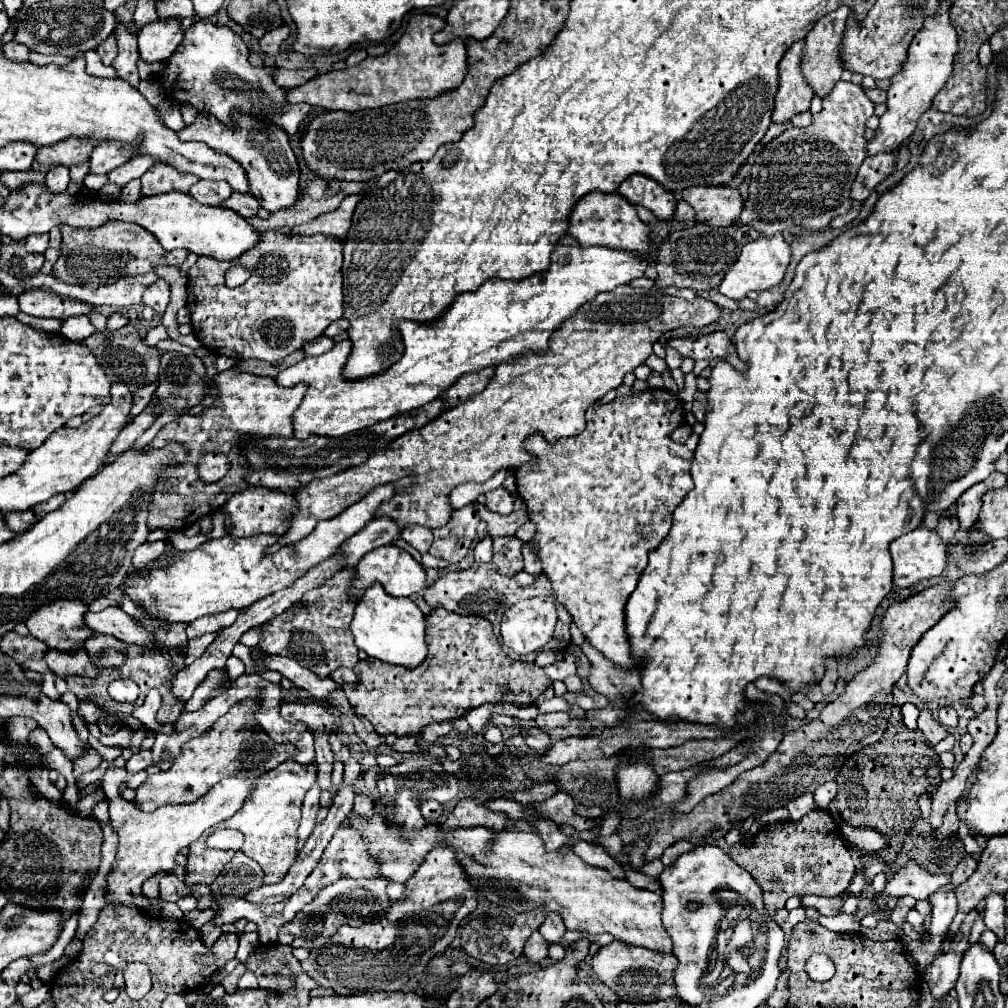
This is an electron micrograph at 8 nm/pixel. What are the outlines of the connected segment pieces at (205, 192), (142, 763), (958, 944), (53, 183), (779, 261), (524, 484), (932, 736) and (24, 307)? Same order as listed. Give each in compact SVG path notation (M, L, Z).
M200 180L196 182L190 192L192 198L196 198L200 204L206 206L220 206L224 200L228 200L228 196L232 194L232 188L228 188L228 184L224 182L214 182L214 180Z
M142 750L140 754L132 756L126 762L126 770L128 770L128 774L134 774L134 772L140 772L140 770L146 770L150 764L152 764L152 750Z
M972 912L972 916L968 916L968 924L964 924L964 932L960 932L960 936L956 936L956 940L952 940L950 952L938 954L934 958L934 962L924 972L926 986L930 988L930 992L932 992L932 996L936 1000L944 998L954 988L954 984L958 980L960 960L962 960L962 954L966 950L968 932L970 932L976 916L978 916L978 912Z
M52 166L46 174L46 186L52 192L64 192L68 188L68 182L70 182L70 176L66 166Z
M774 234L774 236L760 236L754 242L748 242L742 252L740 258L736 260L736 264L726 272L726 276L722 278L718 292L724 294L726 298L732 298L736 302L740 302L742 298L746 298L748 292L762 292L768 290L776 284L782 282L784 278L784 270L790 262L790 246L786 244L782 234Z
M650 388L638 394L620 394L608 404L594 404L588 408L586 418L588 426L580 436L562 438L554 446L546 444L540 436L530 436L526 440L526 448L536 456L536 462L524 464L524 468L516 470L516 486L520 498L528 506L530 520L538 528L532 544L542 560L544 576L552 582L554 596L550 600L548 596L538 596L516 602L504 612L500 632L504 644L516 654L538 652L546 646L554 632L556 608L552 600L562 602L596 650L622 670L638 672L640 668L630 658L630 644L624 628L624 606L648 564L648 552L656 550L668 536L674 508L692 490L692 452L670 438L672 430L684 422L684 410L676 394L664 388Z
M922 710L922 712L920 712L918 728L922 730L922 734L924 734L924 738L926 738L926 744L930 744L930 746L936 746L938 742L942 742L942 740L950 734L946 728L942 728L942 726L932 718L932 712L930 712L930 710Z
M26 290L18 296L20 312L36 318L60 318L62 316L62 298L50 290Z

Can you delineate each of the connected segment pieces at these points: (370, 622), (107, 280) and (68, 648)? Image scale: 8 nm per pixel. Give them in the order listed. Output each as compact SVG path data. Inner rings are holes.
M380 584L370 586L364 592L360 604L356 604L354 620L350 624L356 646L364 650L370 658L402 666L406 670L414 670L428 658L426 646L426 616L410 598L392 598L388 596Z
M112 222L104 224L104 228L94 230L78 230L62 226L62 246L60 246L60 258L54 264L54 276L64 280L66 284L78 284L88 286L90 290L96 290L98 286L112 284L122 276L128 274L146 274L152 272L154 266L172 264L178 266L186 260L188 252L184 250L164 250L160 244L156 244L156 238L150 232L144 232L136 224L128 222Z
M56 600L34 610L26 626L30 634L48 644L48 648L74 654L84 650L88 638L96 636L84 622L86 612L88 606L82 600Z

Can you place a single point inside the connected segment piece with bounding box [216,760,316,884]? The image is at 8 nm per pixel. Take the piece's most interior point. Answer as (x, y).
(269, 819)

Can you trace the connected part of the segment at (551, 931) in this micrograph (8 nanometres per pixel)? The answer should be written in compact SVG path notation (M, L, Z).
M546 916L544 924L540 926L540 934L544 936L546 944L560 944L564 932L566 932L566 926L560 920L560 916Z

